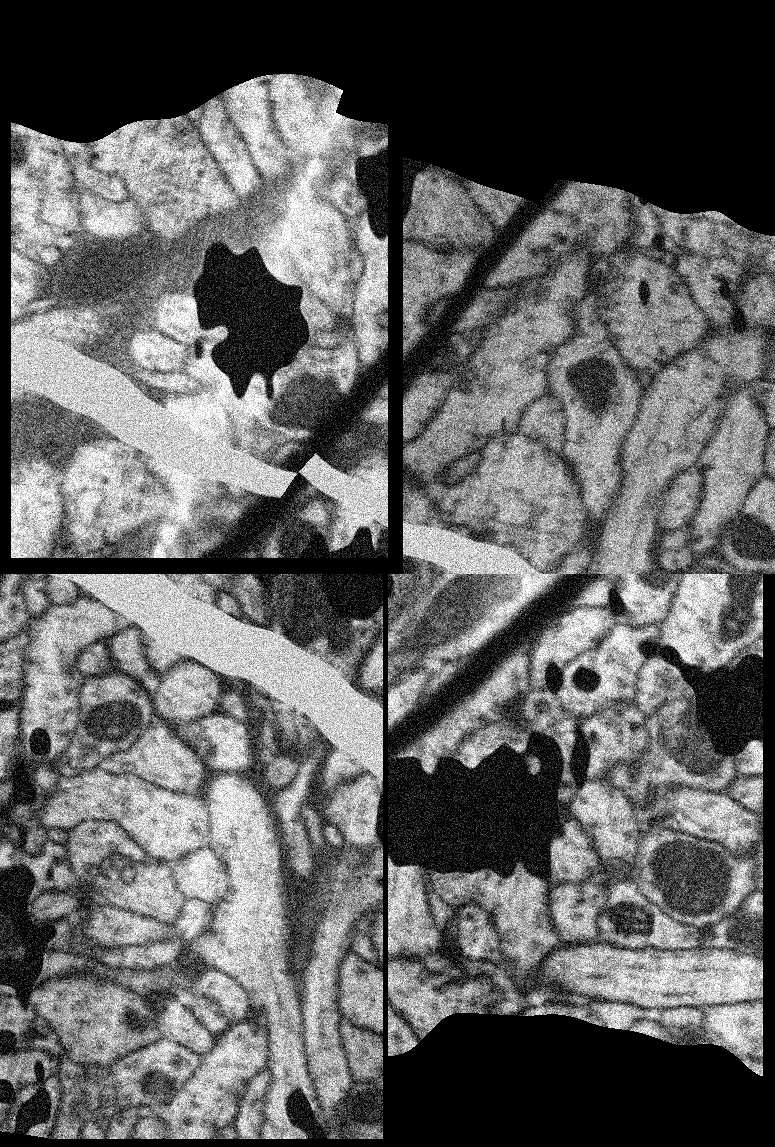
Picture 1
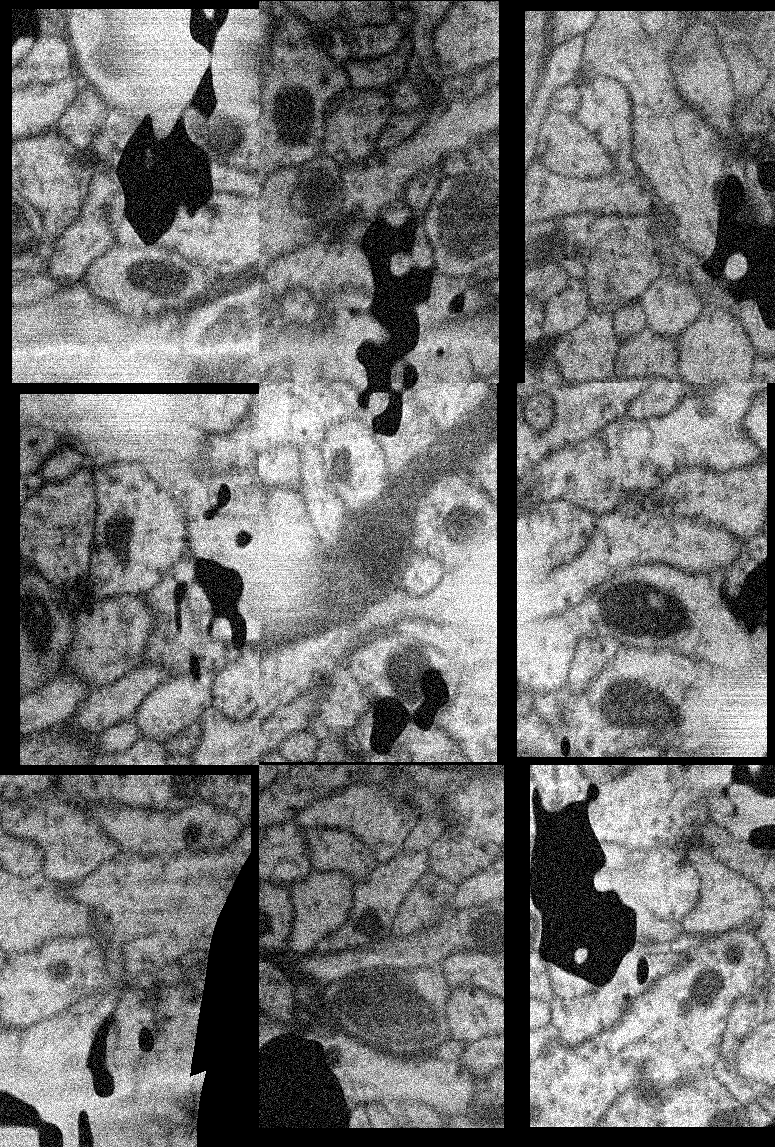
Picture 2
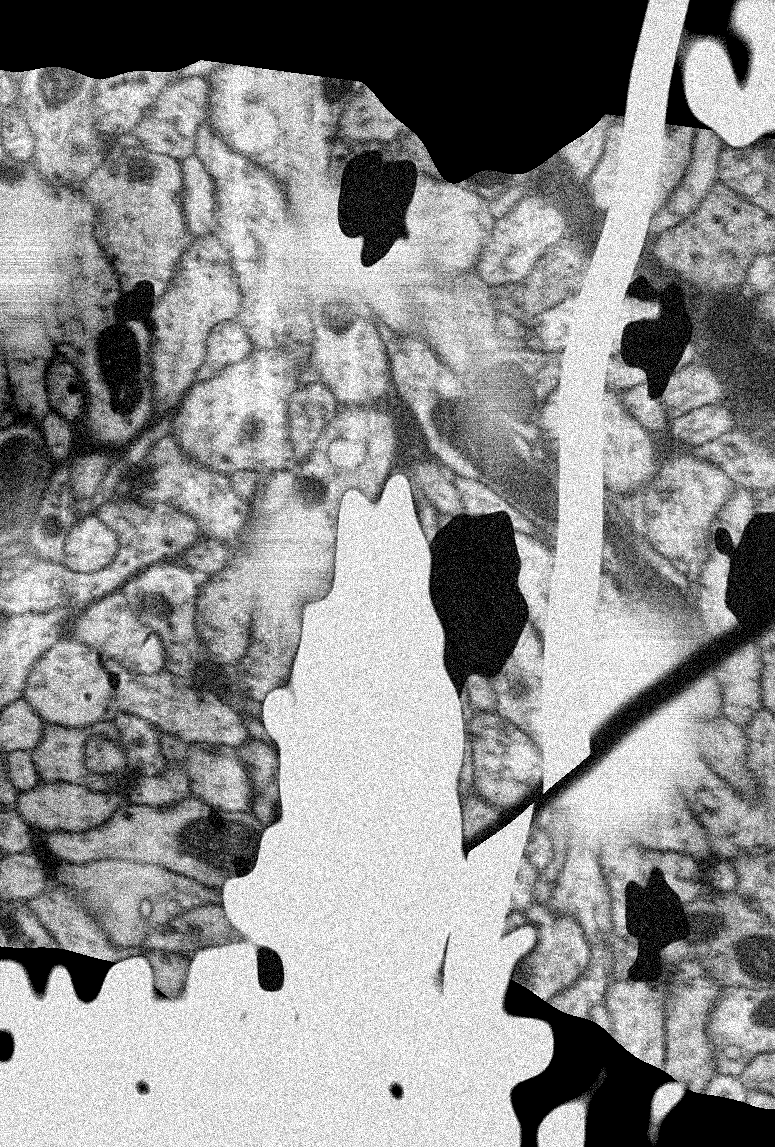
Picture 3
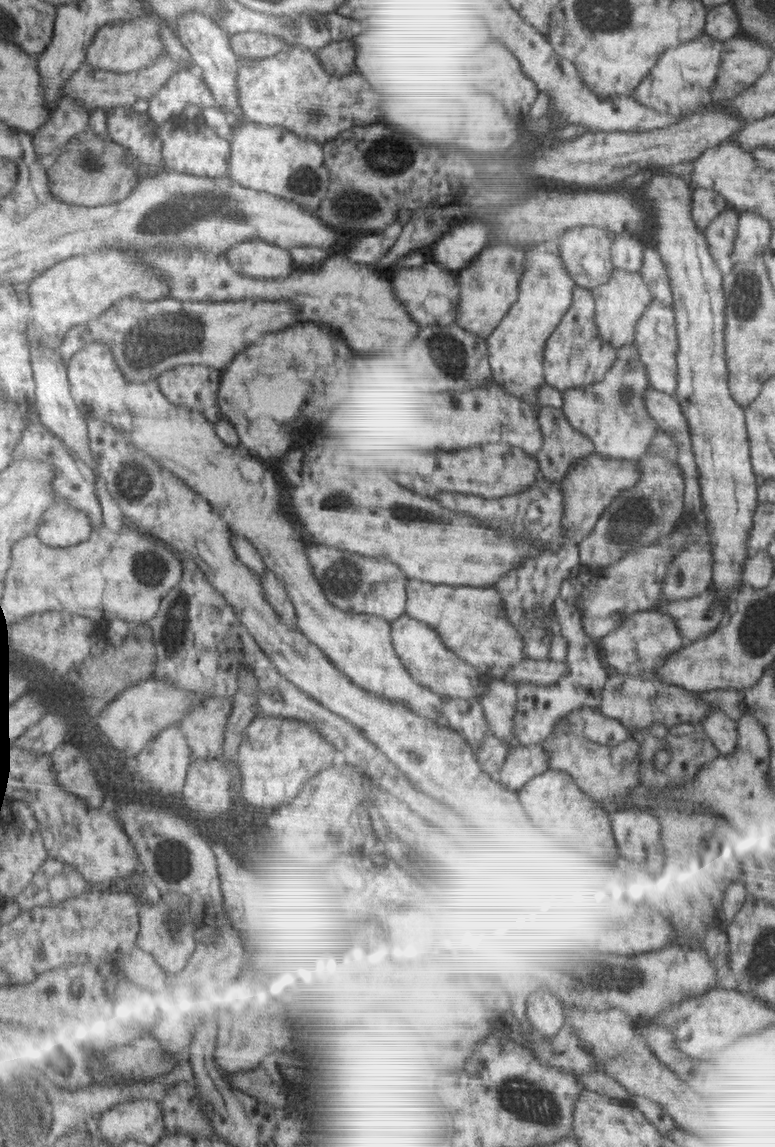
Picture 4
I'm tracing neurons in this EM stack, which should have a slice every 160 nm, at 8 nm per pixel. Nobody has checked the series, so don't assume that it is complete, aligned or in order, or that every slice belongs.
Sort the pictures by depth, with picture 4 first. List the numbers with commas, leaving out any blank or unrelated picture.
4, 1, 3, 2

